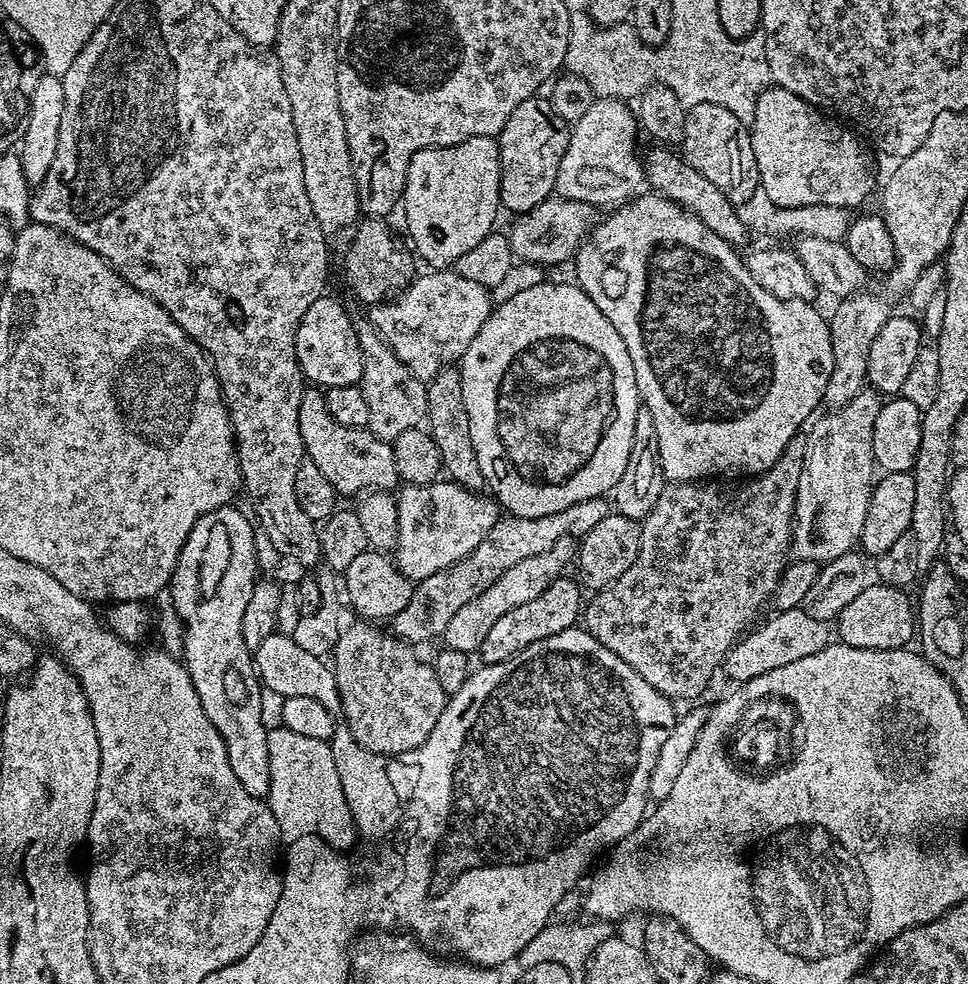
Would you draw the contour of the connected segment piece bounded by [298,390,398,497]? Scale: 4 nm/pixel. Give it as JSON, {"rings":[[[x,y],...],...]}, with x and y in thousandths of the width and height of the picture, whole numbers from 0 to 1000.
{"rings":[[[316,396],[312,400],[312,413],[308,413],[308,437],[312,441],[317,466],[333,478],[333,483],[352,505],[371,505],[381,498],[410,495],[404,450],[393,447],[380,435],[353,433],[353,429],[345,429],[345,425],[341,425],[341,417],[337,417],[334,397]]]}

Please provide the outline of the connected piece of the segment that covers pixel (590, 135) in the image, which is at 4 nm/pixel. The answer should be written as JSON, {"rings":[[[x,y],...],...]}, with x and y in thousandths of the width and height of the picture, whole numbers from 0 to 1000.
{"rings":[[[613,101],[610,112],[605,112],[605,116],[601,116],[601,120],[597,120],[597,124],[590,127],[585,157],[581,157],[581,165],[576,169],[573,198],[577,202],[613,209],[619,207],[639,209],[654,202],[662,194],[666,181],[662,155],[660,153],[657,155],[659,119],[656,113],[648,108],[650,107],[644,101]]]}

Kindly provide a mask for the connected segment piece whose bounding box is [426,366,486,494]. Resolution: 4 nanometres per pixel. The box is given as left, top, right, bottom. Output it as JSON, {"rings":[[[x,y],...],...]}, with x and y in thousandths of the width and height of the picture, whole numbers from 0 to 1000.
{"rings":[[[469,372],[459,374],[442,390],[442,420],[440,437],[452,453],[452,461],[458,479],[467,491],[476,492],[481,498],[496,502],[501,499],[500,476],[496,473],[496,463],[492,460],[494,451],[486,437],[486,421],[481,421],[481,409],[477,405],[477,388],[474,375]]]}

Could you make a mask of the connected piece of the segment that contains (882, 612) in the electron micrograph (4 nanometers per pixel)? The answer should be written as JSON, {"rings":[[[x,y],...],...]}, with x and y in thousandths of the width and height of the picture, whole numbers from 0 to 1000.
{"rings":[[[912,591],[898,592],[897,597],[890,600],[884,608],[879,609],[869,622],[862,629],[862,636],[866,645],[867,653],[883,659],[894,659],[895,661],[928,661],[938,659],[943,653],[948,642],[948,626],[944,621],[944,614],[938,611],[939,603],[932,598],[924,598],[920,593]]]}

